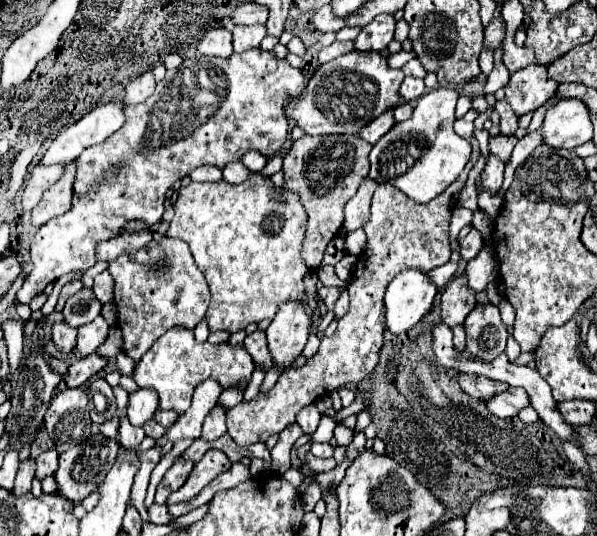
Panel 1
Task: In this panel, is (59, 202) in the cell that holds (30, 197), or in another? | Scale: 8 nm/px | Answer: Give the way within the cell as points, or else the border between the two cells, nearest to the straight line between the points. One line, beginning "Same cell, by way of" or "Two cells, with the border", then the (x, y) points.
Two cells, with the border (34, 208), (40, 203), (40, 200), (42, 200), (45, 191), (49, 190), (63, 176), (63, 173), (66, 171), (67, 163)

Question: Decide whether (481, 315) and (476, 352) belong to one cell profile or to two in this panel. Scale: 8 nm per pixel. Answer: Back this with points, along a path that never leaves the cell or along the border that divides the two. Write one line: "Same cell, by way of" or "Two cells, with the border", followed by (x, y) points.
Same cell, by way of (471, 333)

